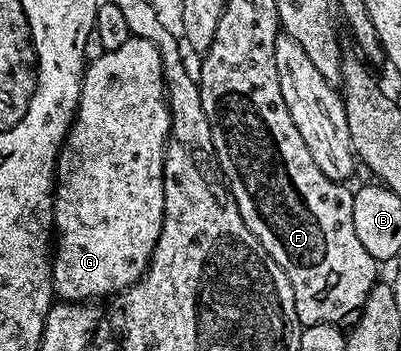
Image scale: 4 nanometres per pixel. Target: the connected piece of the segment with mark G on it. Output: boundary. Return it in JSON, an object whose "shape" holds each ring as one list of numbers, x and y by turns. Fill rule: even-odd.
{"shape":[[133,36,122,48,97,55,87,63,76,117,56,159,54,230,58,237,52,258,52,289,55,297,65,302,100,300,96,298,123,292,143,277,160,239,165,207,163,158,171,131,171,112,158,48,150,40]]}

